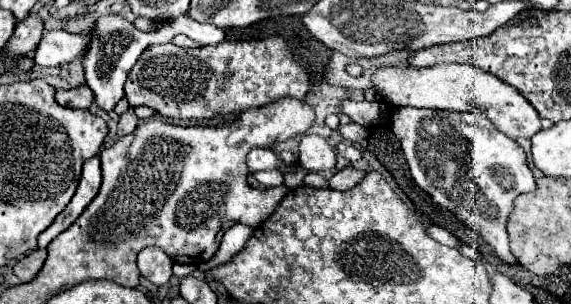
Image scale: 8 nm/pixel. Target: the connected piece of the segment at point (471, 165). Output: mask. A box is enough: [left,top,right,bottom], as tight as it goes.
[392,107,536,265]

